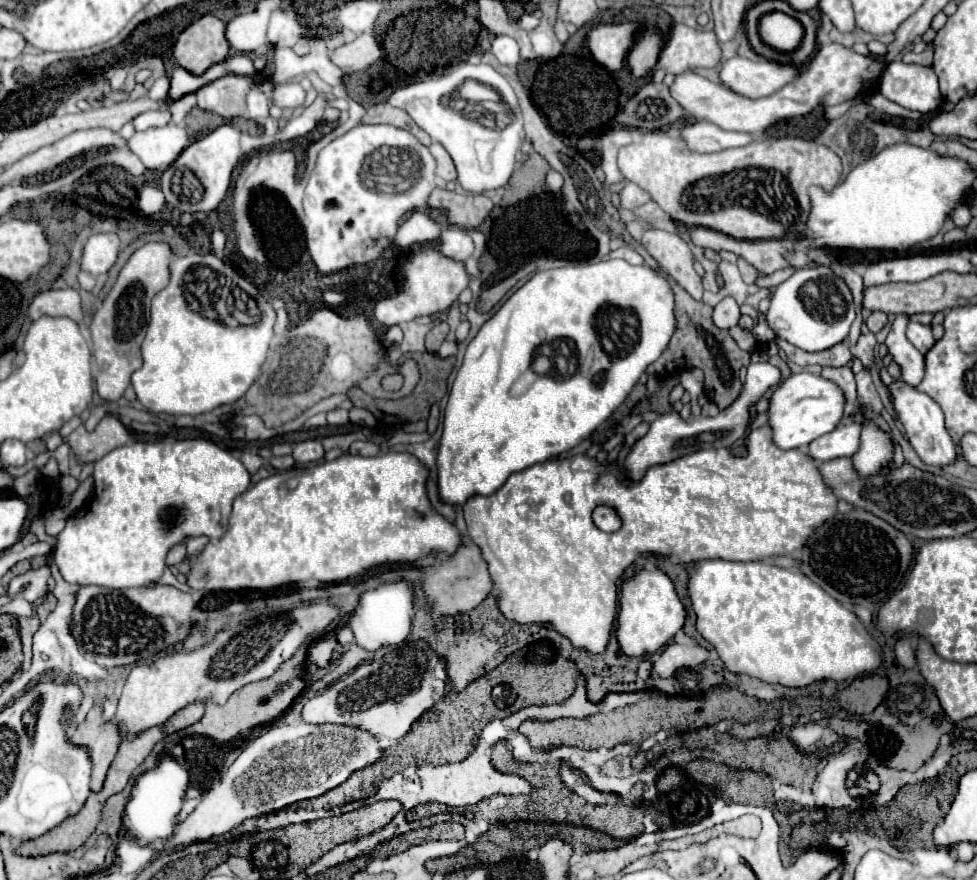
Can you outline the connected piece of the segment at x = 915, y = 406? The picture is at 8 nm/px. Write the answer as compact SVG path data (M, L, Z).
M892 382L886 386L888 396L892 398L892 406L898 412L900 422L904 424L906 436L912 444L912 448L918 452L918 456L930 464L930 466L946 466L950 462L954 462L956 458L956 444L952 442L952 438L948 436L946 428L944 428L944 414L940 410L940 406L924 392L920 392L916 386L906 384L906 382Z

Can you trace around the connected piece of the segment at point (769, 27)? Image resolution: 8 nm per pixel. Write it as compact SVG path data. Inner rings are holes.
M774 11L760 20L760 36L768 46L782 52L792 52L800 46L804 30L801 24L788 14Z

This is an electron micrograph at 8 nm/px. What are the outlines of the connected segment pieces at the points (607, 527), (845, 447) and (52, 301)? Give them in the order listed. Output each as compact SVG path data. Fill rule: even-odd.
M598 506L594 510L594 524L604 532L616 532L622 526L618 514L608 506Z
M850 420L850 422L842 424L842 426L838 426L836 430L816 438L808 446L808 454L816 462L826 462L826 460L842 458L842 456L852 456L860 448L860 432L862 432L862 428L864 428L864 424Z
M72 288L66 290L48 290L38 294L30 304L30 320L38 320L40 316L68 316L74 322L82 324L82 306L80 294Z

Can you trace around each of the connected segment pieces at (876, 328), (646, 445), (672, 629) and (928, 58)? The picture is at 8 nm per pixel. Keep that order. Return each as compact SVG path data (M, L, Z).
M872 312L870 318L866 320L866 326L868 326L872 332L880 332L880 330L886 326L886 314L884 314L884 312Z
M758 362L758 364L750 364L748 366L748 374L746 374L746 382L742 386L742 392L740 396L728 406L724 408L718 416L710 418L710 416L702 416L700 414L700 406L698 404L692 404L692 414L690 418L682 418L676 410L668 412L668 414L660 414L648 434L644 438L640 438L624 466L630 470L630 476L626 478L626 482L632 482L632 480L638 480L650 466L656 466L656 464L664 464L664 462L672 462L680 456L686 456L686 454L692 454L696 450L702 450L702 448L730 448L738 438L742 438L750 426L750 420L752 420L752 410L754 406L758 404L758 400L774 386L778 386L782 380L782 374L776 366L772 366L770 362Z
M638 570L634 576L622 580L616 640L626 656L654 654L684 626L684 618L686 612L674 592L674 584L662 570Z
M928 42L924 52L920 52L920 54L904 54L902 60L904 62L916 62L916 64L922 64L922 66L930 66L932 64L932 56L934 56L934 44Z

